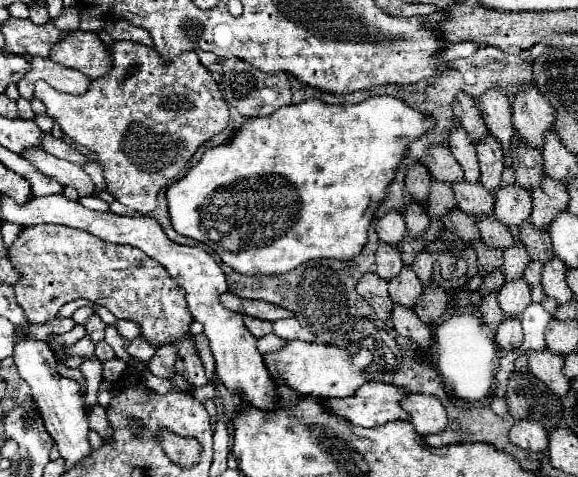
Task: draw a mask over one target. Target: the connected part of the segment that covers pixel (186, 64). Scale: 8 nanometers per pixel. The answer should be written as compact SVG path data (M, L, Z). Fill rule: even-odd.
M118 40L108 48L108 52L112 58L108 74L90 80L90 88L82 96L58 92L50 84L38 80L34 98L46 104L46 114L60 124L64 134L96 154L96 160L104 170L106 192L130 210L150 214L156 208L156 194L186 170L196 148L228 126L228 106L222 100L212 72L202 66L196 52L180 54L168 64L168 68L158 60L158 52L154 48L140 42Z

